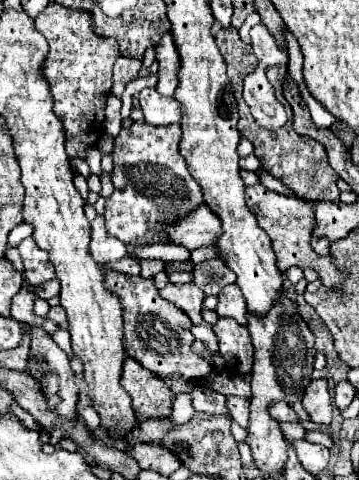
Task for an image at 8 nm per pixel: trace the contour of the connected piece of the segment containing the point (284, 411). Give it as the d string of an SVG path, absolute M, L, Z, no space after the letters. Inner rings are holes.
M284 403L268 405L268 413L270 413L272 417L276 417L278 421L296 421L296 419L298 419L296 413L294 413L288 405L284 405Z

